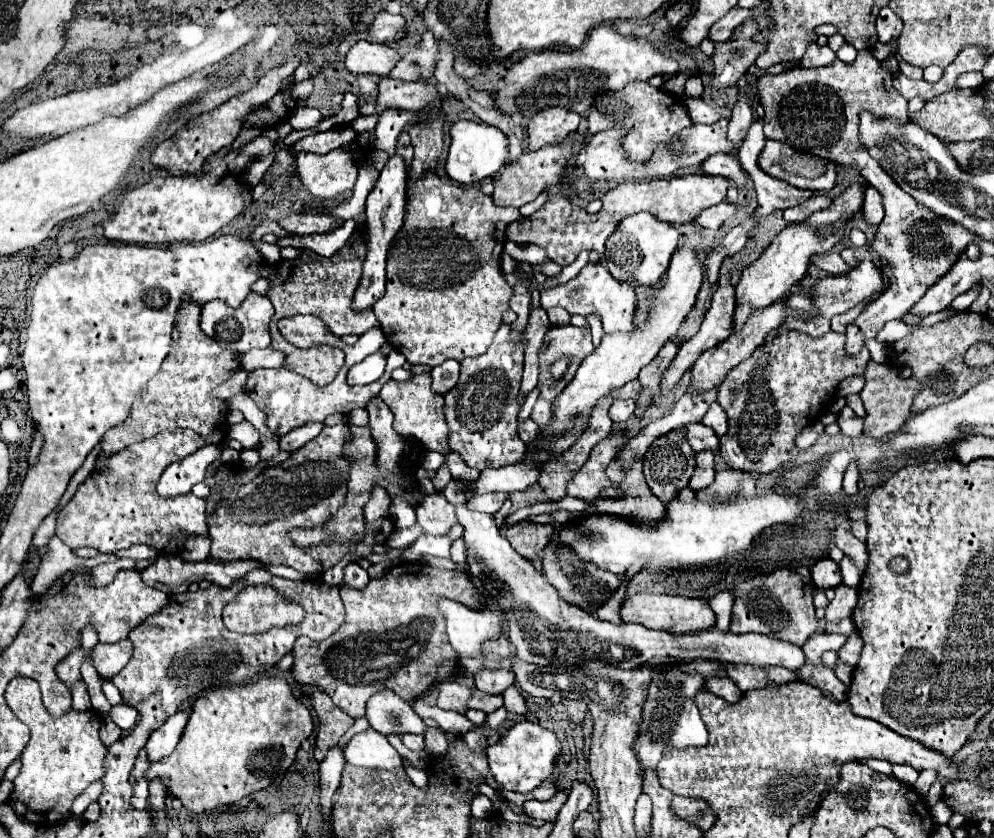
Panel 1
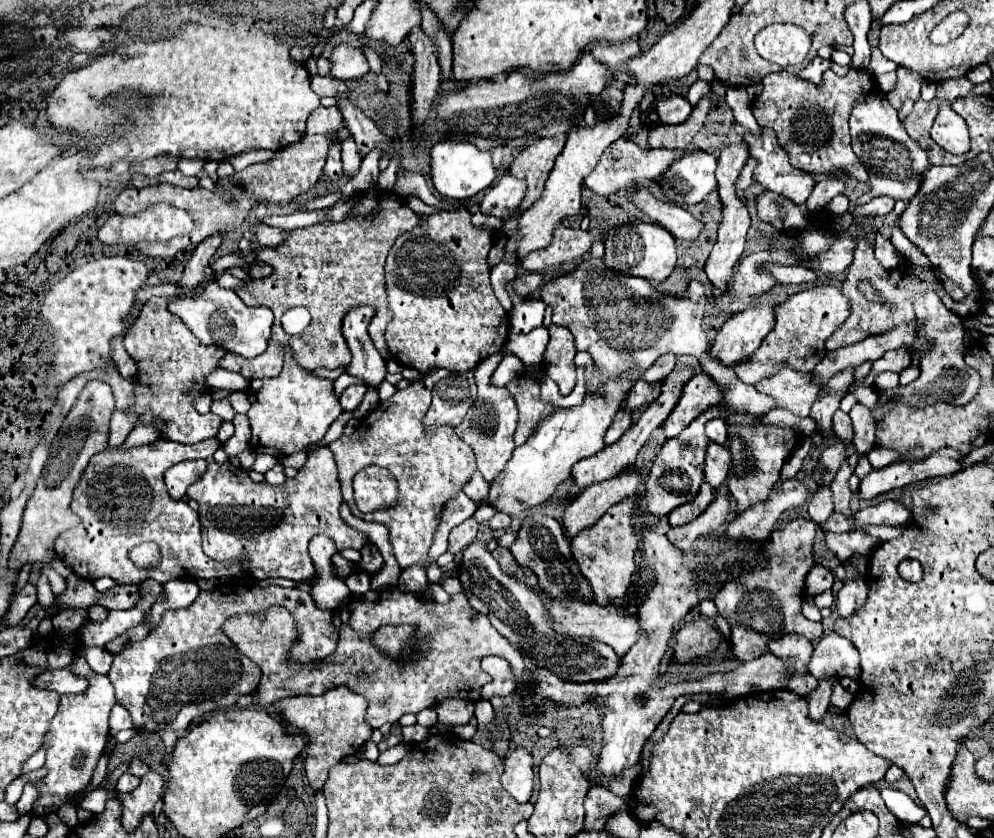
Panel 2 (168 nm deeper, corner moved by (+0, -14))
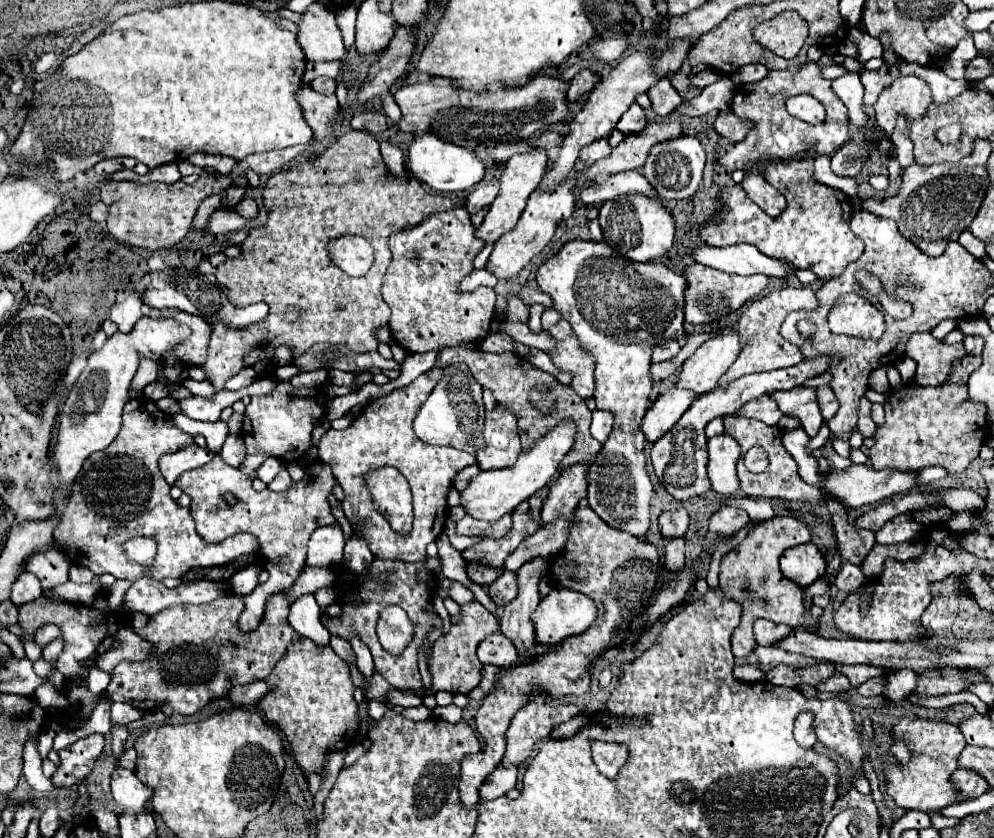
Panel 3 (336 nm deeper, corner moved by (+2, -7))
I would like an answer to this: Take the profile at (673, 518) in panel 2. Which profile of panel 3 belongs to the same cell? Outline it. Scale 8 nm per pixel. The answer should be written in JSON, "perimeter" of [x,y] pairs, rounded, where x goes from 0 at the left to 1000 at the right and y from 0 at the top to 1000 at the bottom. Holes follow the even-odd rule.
{"perimeter":[[[683,605],[679,610],[667,610],[663,617],[663,629],[667,641],[685,641],[693,629],[693,610]]]}

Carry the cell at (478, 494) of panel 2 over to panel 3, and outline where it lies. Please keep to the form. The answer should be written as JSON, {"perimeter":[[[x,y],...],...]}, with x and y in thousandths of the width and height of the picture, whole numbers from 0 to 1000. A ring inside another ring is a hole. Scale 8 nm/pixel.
{"perimeter":[[[474,555],[474,557],[468,557],[460,569],[458,569],[458,574],[456,574],[456,581],[460,584],[460,586],[466,586],[466,584],[470,584],[470,579],[472,579],[472,574],[482,564],[484,560],[482,560],[482,555]]]}

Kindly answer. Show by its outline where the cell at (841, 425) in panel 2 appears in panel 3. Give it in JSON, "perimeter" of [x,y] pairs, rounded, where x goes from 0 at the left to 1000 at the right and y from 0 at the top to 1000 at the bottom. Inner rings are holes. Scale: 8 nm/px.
{"perimeter":[[[828,459],[828,462],[822,462],[822,474],[824,474],[824,486],[826,486],[826,495],[828,495],[828,502],[834,502],[842,488],[844,488],[844,479],[840,474],[840,469],[836,467],[834,459]]]}

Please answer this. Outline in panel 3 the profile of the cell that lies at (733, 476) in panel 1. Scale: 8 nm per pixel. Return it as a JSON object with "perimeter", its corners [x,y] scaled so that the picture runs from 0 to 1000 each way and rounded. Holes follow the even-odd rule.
{"perimeter":[[[689,641],[669,643],[669,672],[673,679],[681,679],[689,672]]]}

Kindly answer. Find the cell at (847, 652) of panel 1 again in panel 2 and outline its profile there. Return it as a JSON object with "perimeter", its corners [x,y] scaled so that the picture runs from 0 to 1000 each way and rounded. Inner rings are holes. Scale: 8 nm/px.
{"perimeter":[[[828,809],[824,814],[824,821],[810,833],[814,840],[814,854],[820,857],[820,862],[826,862],[830,857],[830,850],[834,845],[832,840],[834,831],[836,831],[836,816],[834,816],[834,809]]]}

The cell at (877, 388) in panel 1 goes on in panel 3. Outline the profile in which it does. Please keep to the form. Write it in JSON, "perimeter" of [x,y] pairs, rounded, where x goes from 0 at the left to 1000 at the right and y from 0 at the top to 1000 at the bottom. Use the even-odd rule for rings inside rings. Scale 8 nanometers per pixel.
{"perimeter":[[[921,397],[914,402],[910,422],[923,431],[921,457],[931,457],[931,462],[949,459],[959,445],[959,431],[971,424],[967,409],[953,412],[941,405],[937,397]]]}

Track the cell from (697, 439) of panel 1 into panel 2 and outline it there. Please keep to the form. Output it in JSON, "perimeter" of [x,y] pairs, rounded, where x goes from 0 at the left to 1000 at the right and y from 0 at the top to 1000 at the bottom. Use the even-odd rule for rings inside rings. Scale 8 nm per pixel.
{"perimeter":[[[713,530],[711,532],[711,547],[709,547],[709,575],[715,582],[723,582],[731,575],[735,561],[735,539],[725,530]]]}

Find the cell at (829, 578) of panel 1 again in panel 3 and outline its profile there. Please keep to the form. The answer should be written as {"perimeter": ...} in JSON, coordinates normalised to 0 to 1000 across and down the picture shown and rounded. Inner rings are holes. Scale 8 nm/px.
{"perimeter":[[[818,648],[796,653],[796,658],[788,660],[788,667],[784,672],[786,672],[786,681],[806,700],[812,700],[822,691],[826,691],[832,679],[830,665]]]}

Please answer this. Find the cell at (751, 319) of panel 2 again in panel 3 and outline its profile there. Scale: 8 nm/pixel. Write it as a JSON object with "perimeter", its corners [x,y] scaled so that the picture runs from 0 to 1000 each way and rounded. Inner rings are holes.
{"perimeter":[[[739,390],[733,397],[719,397],[687,433],[681,459],[691,462],[701,471],[717,467],[723,450],[739,433],[745,416],[747,407]]]}

